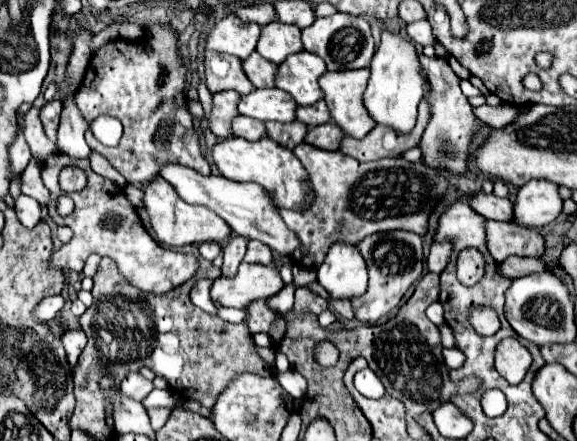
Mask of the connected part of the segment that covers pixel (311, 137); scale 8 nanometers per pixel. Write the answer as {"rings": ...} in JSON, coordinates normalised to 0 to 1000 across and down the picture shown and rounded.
{"rings":[[[562,279],[562,283],[537,288],[534,306],[527,311],[527,324],[537,324],[537,329],[544,329],[551,338],[582,342],[586,320],[593,320],[593,311],[596,311],[596,302],[589,302],[579,279]]]}

